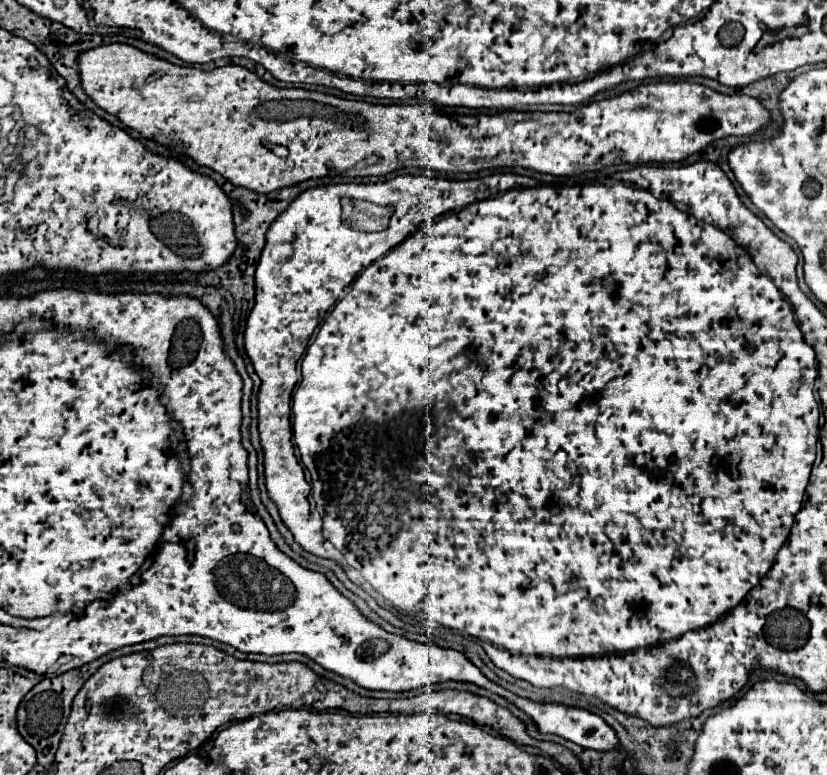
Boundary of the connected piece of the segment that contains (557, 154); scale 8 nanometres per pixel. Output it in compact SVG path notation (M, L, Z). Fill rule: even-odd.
M111 43L111 45L101 45L101 47L93 47L89 51L83 51L77 57L77 67L79 67L79 77L81 77L81 87L83 91L89 95L89 99L93 99L93 103L97 103L101 109L105 109L109 115L115 115L125 127L135 129L141 137L151 139L157 143L157 139L177 151L183 153L187 157L191 157L197 165L209 167L213 171L217 171L219 175L223 175L227 181L231 181L237 187L245 187L251 189L255 193L271 193L283 187L291 187L297 185L301 181L307 179L319 179L325 177L331 169L333 171L347 171L347 177L383 177L389 175L393 171L399 169L409 169L409 167L427 167L439 173L477 173L483 169L483 161L497 157L497 165L499 159L505 155L505 165L521 165L521 167L529 167L533 171L539 173L549 173L549 175L579 175L583 171L597 171L603 167L610 165L618 165L628 163L632 165L643 165L643 163L673 163L673 161L683 161L693 153L703 151L707 145L711 145L717 139L735 135L735 137L749 137L759 133L761 129L771 125L771 113L763 107L763 103L755 97L749 95L721 95L709 87L697 85L697 83L687 83L687 81L663 81L663 83L649 83L649 85L641 85L629 93L623 93L619 97L611 97L611 99L603 99L603 101L593 101L573 113L541 113L541 111L533 111L533 113L525 113L525 111L507 111L507 113L499 113L499 115L453 115L453 119L448 114L437 111L435 107L425 106L423 104L404 105L373 105L373 103L365 103L365 101L355 101L333 95L319 93L319 91L307 91L307 89L275 89L273 85L261 81L255 73L251 73L245 67L237 67L237 65L227 65L227 67L217 67L211 71L203 71L197 67L179 67L173 65L165 59L159 59L157 55L145 53L133 45L125 45L125 43ZM265 143L273 143L273 145L281 145L281 157L275 155L273 151L267 151Z

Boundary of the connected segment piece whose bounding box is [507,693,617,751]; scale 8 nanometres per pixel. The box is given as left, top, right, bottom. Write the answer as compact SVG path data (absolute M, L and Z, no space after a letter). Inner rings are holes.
M507 693L509 701L513 701L517 707L521 707L525 713L529 713L533 717L533 721L537 723L541 733L553 733L559 735L563 739L569 739L581 747L591 747L595 751L613 751L613 747L617 747L617 735L615 731L595 713L589 713L585 709L577 709L577 707L565 707L565 705L543 705L543 703L535 703L523 697L515 697L511 693Z

